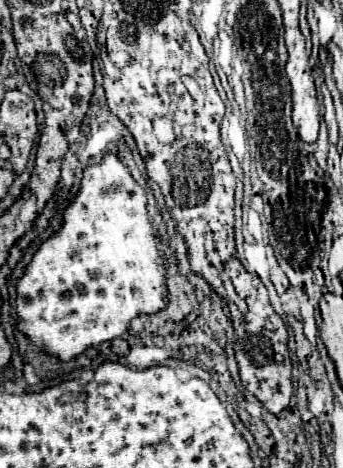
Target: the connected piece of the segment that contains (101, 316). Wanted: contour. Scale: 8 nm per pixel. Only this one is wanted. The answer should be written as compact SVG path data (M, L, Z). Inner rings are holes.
M115 153L105 155L99 165L85 169L81 189L75 201L65 209L61 229L39 247L33 261L27 265L25 275L17 283L21 333L31 337L39 351L47 351L61 361L71 361L87 347L95 347L123 335L133 317L141 313L157 313L165 307L167 297L167 261L159 249L159 243L155 227L147 219L145 189L133 181L127 167Z

